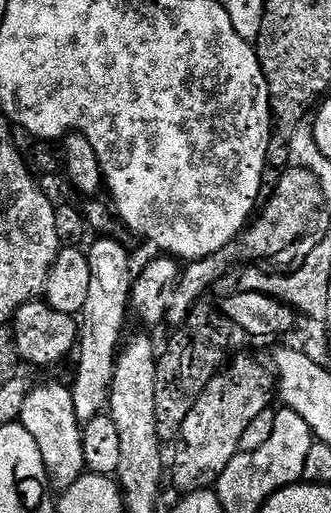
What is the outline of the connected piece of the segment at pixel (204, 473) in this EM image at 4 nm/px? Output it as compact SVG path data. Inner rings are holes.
M253 358L233 360L207 384L191 412L187 413L180 437L175 442L177 451L173 454L173 462L171 458L171 474L173 470L173 482L182 495L216 483L223 468L227 468L240 451L243 432L247 432L251 420L255 420L259 412L270 409L269 401L275 398L275 378L266 367L265 371Z

